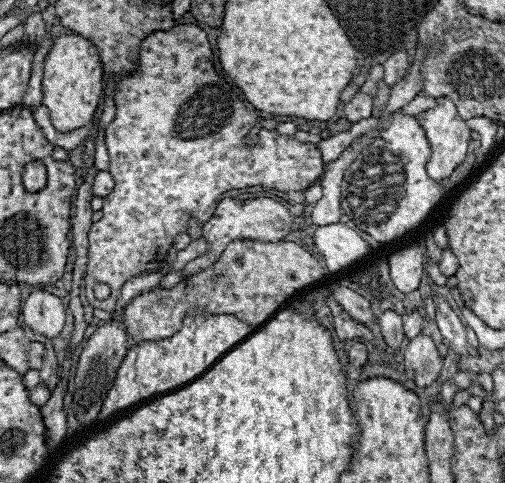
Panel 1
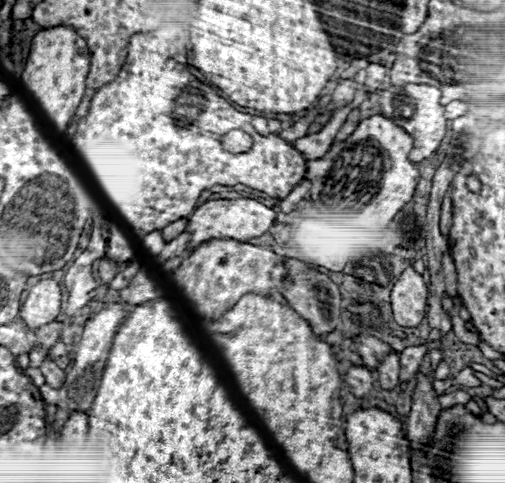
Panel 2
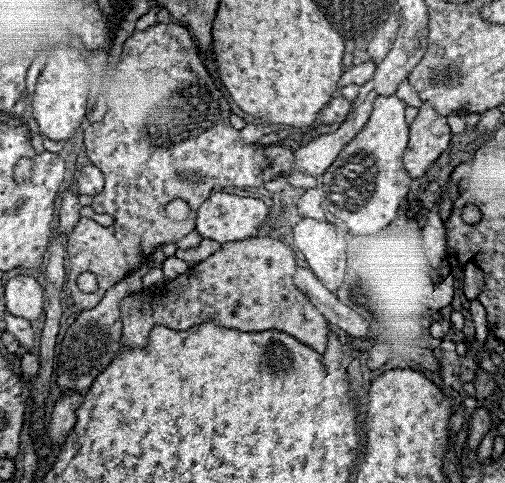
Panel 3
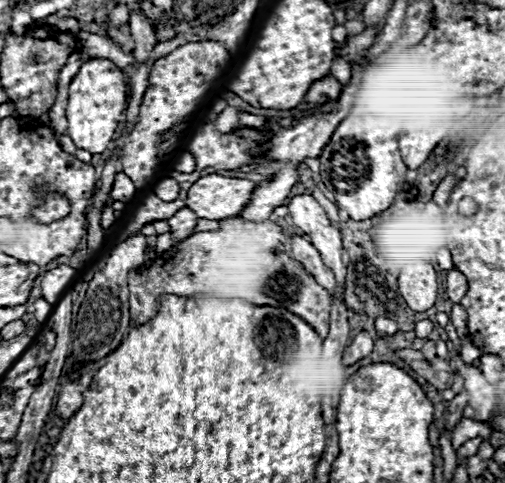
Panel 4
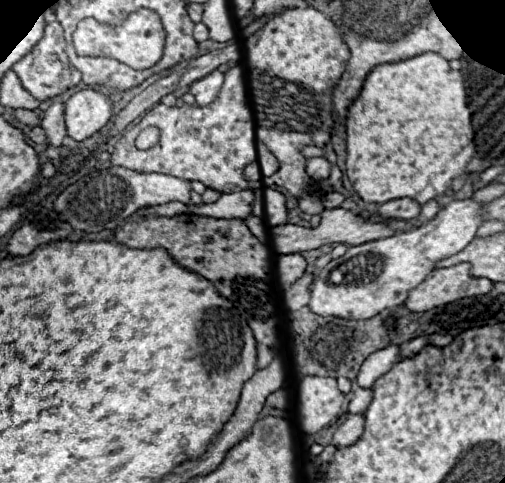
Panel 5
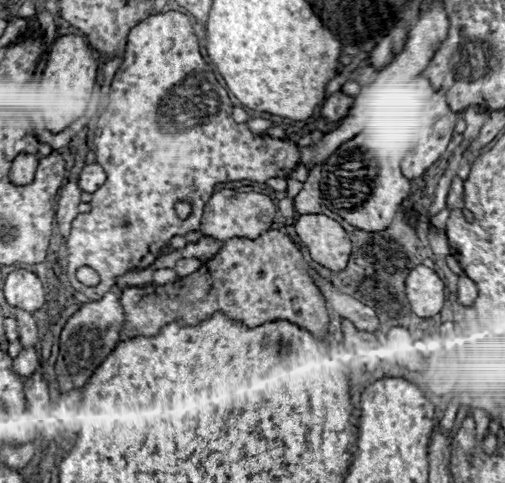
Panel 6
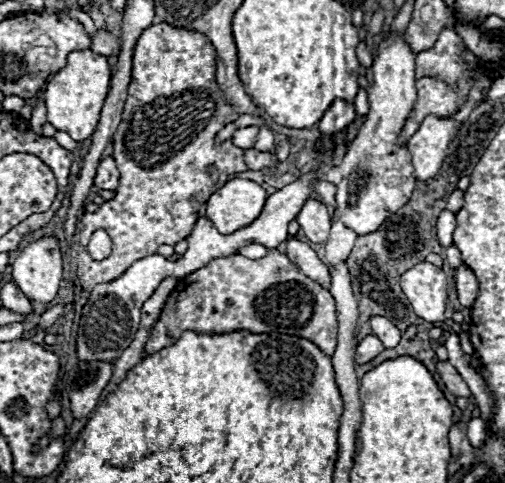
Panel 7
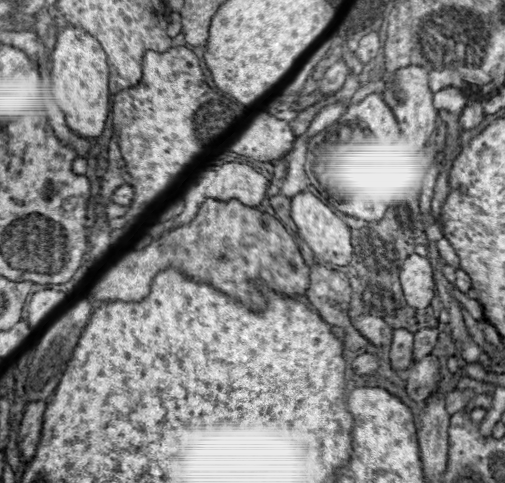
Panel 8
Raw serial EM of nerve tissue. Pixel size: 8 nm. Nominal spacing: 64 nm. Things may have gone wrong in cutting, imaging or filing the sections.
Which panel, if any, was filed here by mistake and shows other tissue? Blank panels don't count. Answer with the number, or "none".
none

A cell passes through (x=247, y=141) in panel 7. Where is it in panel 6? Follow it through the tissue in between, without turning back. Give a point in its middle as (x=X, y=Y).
(x=257, y=126)

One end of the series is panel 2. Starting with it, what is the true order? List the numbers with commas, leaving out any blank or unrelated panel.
2, 8, 1, 6, 3, 4, 5, 7

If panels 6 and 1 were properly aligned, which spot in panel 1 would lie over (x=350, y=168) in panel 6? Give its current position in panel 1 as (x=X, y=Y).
(x=374, y=174)

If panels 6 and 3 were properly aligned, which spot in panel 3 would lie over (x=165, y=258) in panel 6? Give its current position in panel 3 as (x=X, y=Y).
(x=156, y=260)

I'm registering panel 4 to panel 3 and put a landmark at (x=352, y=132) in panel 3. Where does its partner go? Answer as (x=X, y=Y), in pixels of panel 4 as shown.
(x=345, y=111)

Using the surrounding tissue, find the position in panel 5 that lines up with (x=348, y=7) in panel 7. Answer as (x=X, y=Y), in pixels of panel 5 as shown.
(x=479, y=145)

